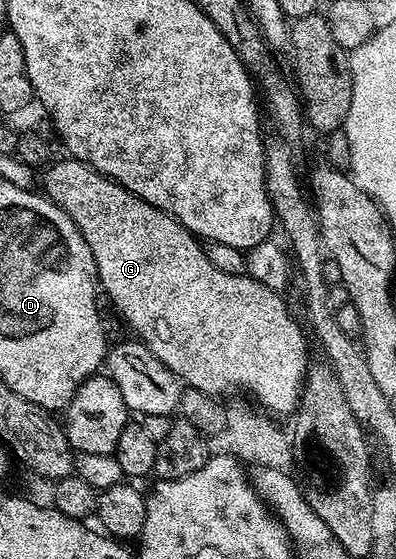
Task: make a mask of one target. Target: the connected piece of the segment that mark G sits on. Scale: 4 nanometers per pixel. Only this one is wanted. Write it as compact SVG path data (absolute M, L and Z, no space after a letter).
M73 159L65 160L56 162L54 166L51 164L45 170L47 173L43 177L41 174L41 192L49 197L55 205L59 205L70 216L72 223L76 223L84 243L88 243L88 247L92 251L92 259L96 263L98 272L97 284L105 296L106 293L110 296L115 311L130 324L130 329L134 332L131 334L150 348L152 355L156 355L156 359L160 359L160 363L164 363L164 367L171 369L178 377L179 382L185 383L189 388L215 395L223 395L222 393L230 393L233 389L239 389L242 393L251 393L267 409L267 411L265 410L267 414L292 412L298 405L298 396L302 393L302 380L305 382L308 377L308 363L306 367L306 337L308 341L308 333L305 328L302 330L298 326L297 319L290 314L289 307L282 302L283 294L274 293L268 287L264 287L261 280L253 281L250 275L228 275L224 271L220 271L220 267L216 267L208 259L199 238L195 237L193 233L189 233L175 217L169 217L163 209L152 207L136 194L128 192L123 185L118 185L103 173L95 171L90 165Z

